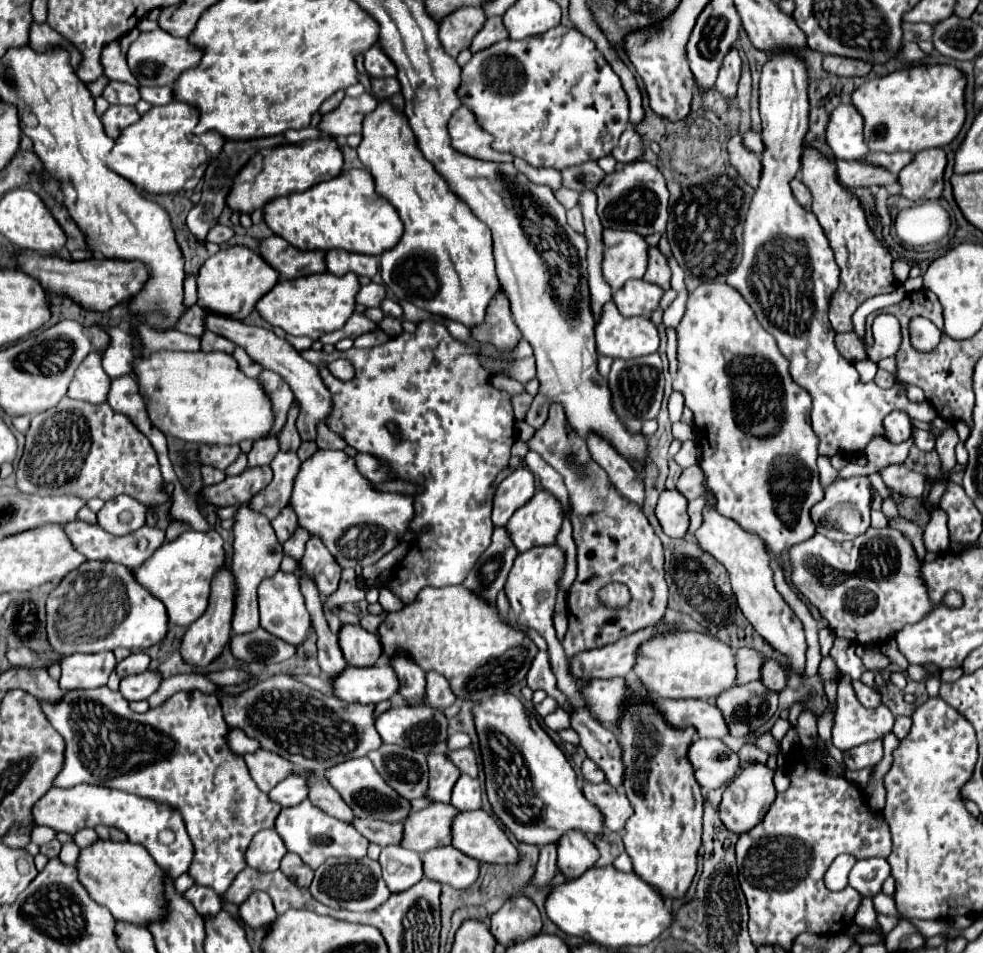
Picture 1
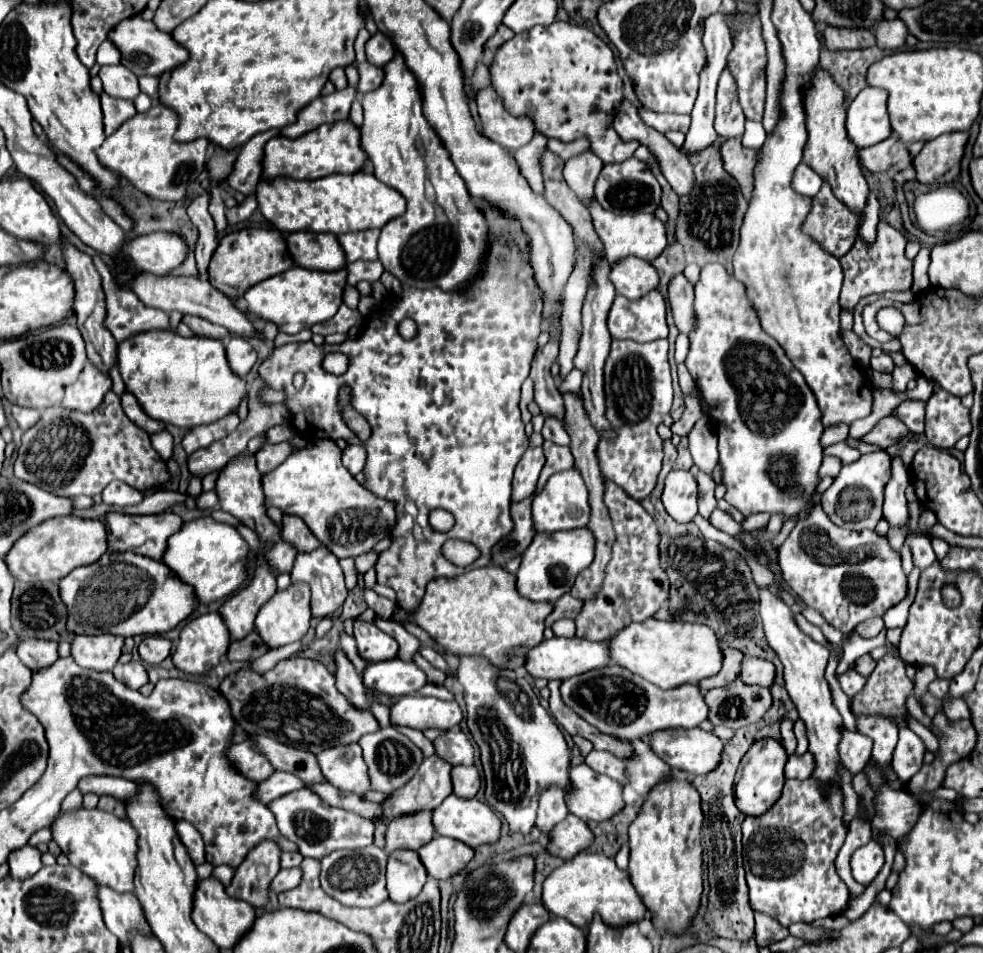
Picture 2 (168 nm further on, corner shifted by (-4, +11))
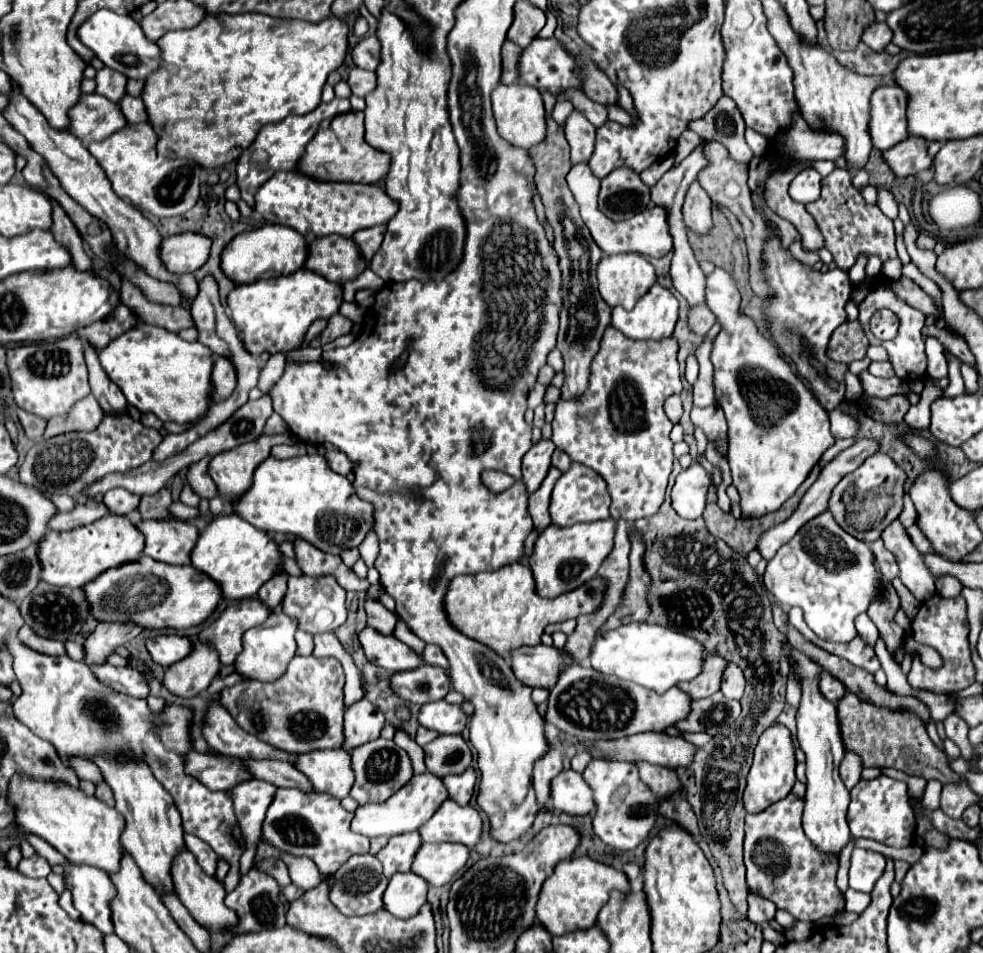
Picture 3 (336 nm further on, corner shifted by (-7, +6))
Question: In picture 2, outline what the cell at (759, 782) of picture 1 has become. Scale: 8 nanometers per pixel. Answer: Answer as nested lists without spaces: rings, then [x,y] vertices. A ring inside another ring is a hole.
[[[761,738],[761,740],[753,742],[749,752],[743,756],[737,776],[735,776],[735,802],[743,814],[759,816],[769,806],[775,804],[775,800],[781,796],[781,790],[785,784],[783,768],[785,768],[787,758],[789,756],[787,756],[783,744],[775,738]]]

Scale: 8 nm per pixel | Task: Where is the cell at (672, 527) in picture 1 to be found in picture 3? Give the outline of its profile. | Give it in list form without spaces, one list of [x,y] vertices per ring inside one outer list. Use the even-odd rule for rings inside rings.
[[[694,463],[676,477],[672,487],[672,507],[682,519],[698,519],[706,505],[710,479],[702,465]]]

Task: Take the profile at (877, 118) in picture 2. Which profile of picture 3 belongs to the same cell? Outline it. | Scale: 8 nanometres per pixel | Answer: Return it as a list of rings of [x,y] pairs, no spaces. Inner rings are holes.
[[[896,85],[876,87],[876,91],[870,97],[870,137],[872,137],[872,143],[876,149],[880,149],[880,151],[890,149],[892,145],[900,143],[904,137],[908,137],[904,109],[906,109],[904,91],[900,91]]]

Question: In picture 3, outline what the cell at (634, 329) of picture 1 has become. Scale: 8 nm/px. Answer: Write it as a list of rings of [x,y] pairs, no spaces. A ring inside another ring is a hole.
[[[654,285],[632,311],[612,309],[612,327],[630,339],[666,339],[678,319],[678,301],[662,285]]]

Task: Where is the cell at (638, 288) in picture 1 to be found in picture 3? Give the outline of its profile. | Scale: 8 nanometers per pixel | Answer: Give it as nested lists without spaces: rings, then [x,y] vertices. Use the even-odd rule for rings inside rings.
[[[636,253],[602,257],[598,265],[598,289],[610,307],[620,305],[630,311],[654,283],[654,267]]]

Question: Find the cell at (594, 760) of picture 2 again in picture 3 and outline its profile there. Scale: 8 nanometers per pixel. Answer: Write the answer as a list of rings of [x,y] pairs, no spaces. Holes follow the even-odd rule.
[[[592,759],[584,769],[584,779],[594,791],[596,811],[592,813],[594,833],[612,849],[634,849],[642,843],[654,827],[656,821],[656,797],[644,785],[636,773],[636,767],[628,761],[612,761],[612,759]]]

